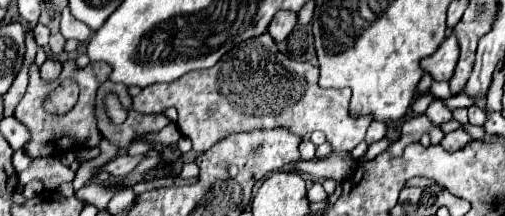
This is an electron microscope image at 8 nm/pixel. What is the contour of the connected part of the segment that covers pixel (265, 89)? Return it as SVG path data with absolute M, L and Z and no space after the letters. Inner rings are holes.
M261 34L257 38L251 38L247 42L241 42L233 50L229 50L213 68L209 70L197 70L181 76L179 80L171 84L151 84L149 88L143 88L141 94L133 98L133 110L139 114L161 114L167 108L177 108L179 112L179 130L183 136L191 138L193 150L197 154L203 154L209 150L217 140L231 132L251 132L251 130L265 130L265 128L289 128L293 134L307 136L315 130L321 130L327 136L327 142L333 146L335 154L347 154L351 152L363 138L365 132L373 120L371 114L353 118L349 114L349 100L351 90L325 90L317 84L319 70L309 62L295 62L287 56L283 56L277 50L277 44L269 38L269 34Z

